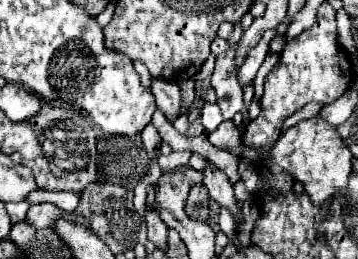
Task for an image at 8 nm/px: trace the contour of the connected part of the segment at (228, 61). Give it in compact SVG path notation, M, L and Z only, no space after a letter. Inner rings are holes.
M236 23L234 33L228 39L230 51L216 57L216 67L214 67L212 77L210 77L210 83L212 83L216 97L218 97L218 103L222 103L224 119L232 119L236 113L240 113L244 109L242 87L238 85L238 79L234 73L234 45L240 37L242 37L242 29Z

